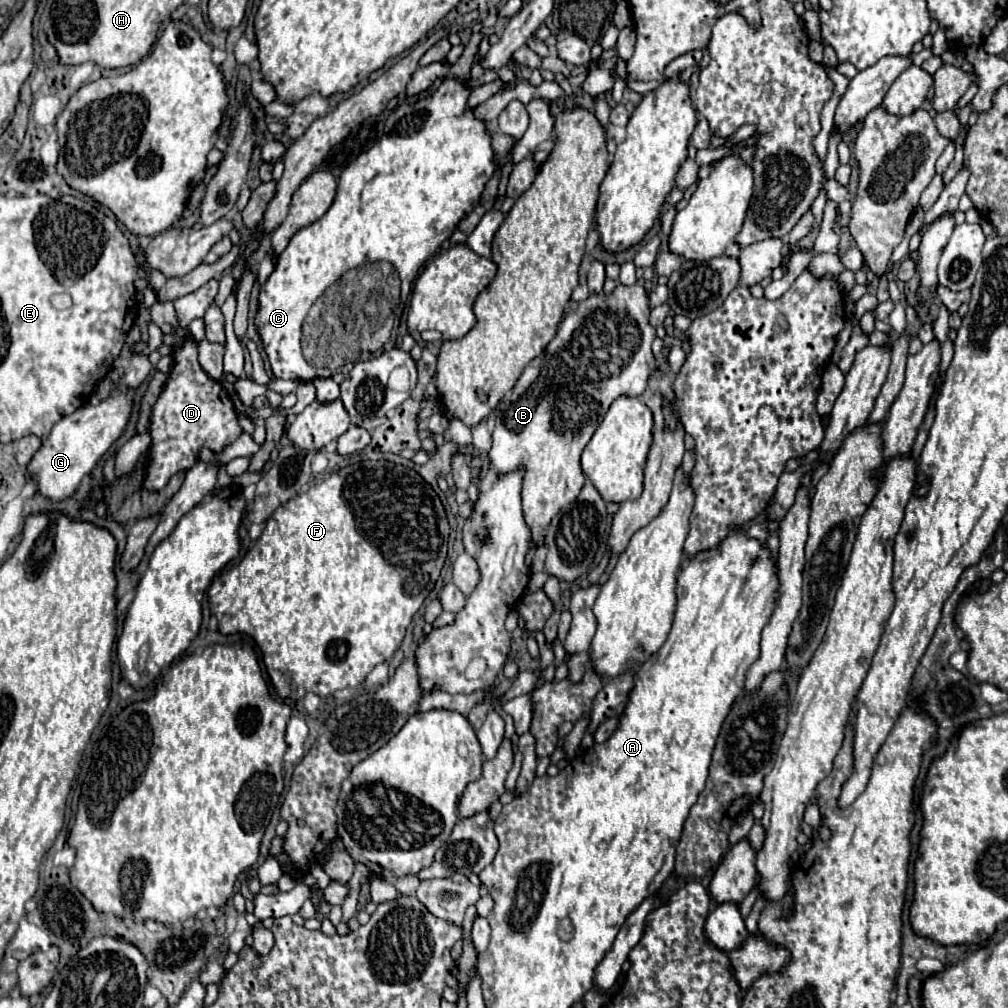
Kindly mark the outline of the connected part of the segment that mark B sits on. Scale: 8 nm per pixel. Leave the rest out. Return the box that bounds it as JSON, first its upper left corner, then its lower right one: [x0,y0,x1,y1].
[489,284,655,572]

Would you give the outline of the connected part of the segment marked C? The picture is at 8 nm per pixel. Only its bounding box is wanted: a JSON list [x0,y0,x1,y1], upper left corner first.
[255,80,495,382]

